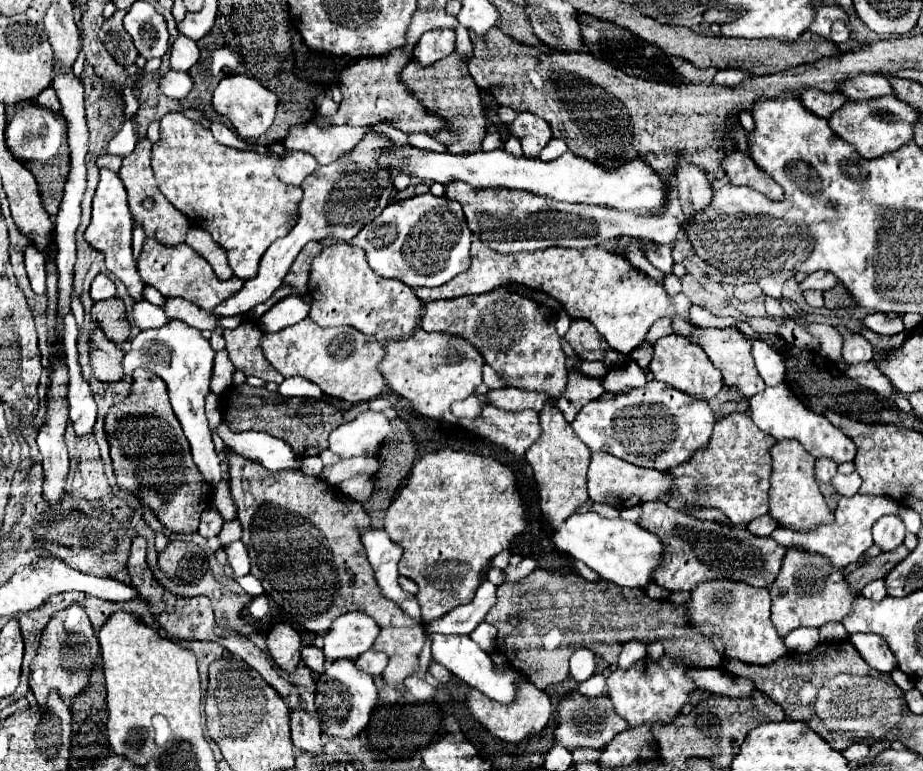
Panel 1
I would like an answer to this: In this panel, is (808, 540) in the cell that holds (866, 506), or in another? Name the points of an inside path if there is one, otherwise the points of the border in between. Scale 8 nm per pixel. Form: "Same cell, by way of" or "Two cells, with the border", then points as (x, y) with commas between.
Same cell, by way of (856, 514), (834, 538)

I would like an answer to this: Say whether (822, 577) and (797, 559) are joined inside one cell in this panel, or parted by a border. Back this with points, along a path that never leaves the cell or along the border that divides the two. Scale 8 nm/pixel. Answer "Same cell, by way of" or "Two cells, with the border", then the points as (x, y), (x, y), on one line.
Same cell, by way of (806, 570)

